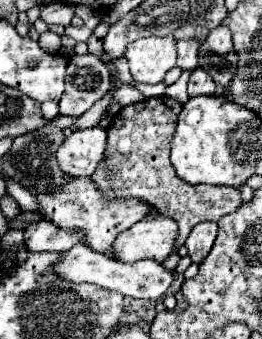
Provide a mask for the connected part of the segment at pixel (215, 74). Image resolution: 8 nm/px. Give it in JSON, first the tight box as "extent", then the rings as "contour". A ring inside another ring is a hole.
{"extent":[199,27,239,91],"contour":[[[217,27],[209,31],[207,39],[199,47],[199,67],[213,77],[219,91],[233,79],[235,61],[239,59],[233,49],[223,53],[223,43],[231,43],[231,33],[225,27]]]}

